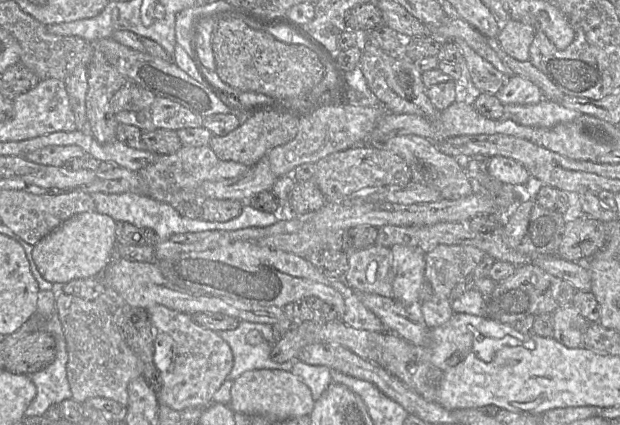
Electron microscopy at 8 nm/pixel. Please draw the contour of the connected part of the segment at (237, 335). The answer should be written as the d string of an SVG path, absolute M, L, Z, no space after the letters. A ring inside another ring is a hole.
M240 321L229 330L217 331L222 339L230 346L233 353L233 367L227 376L228 380L234 381L242 373L250 370L276 369L291 371L295 360L284 363L276 363L270 358L273 341L272 325ZM251 330L257 330L264 338L256 345L250 345L246 341L246 335Z

